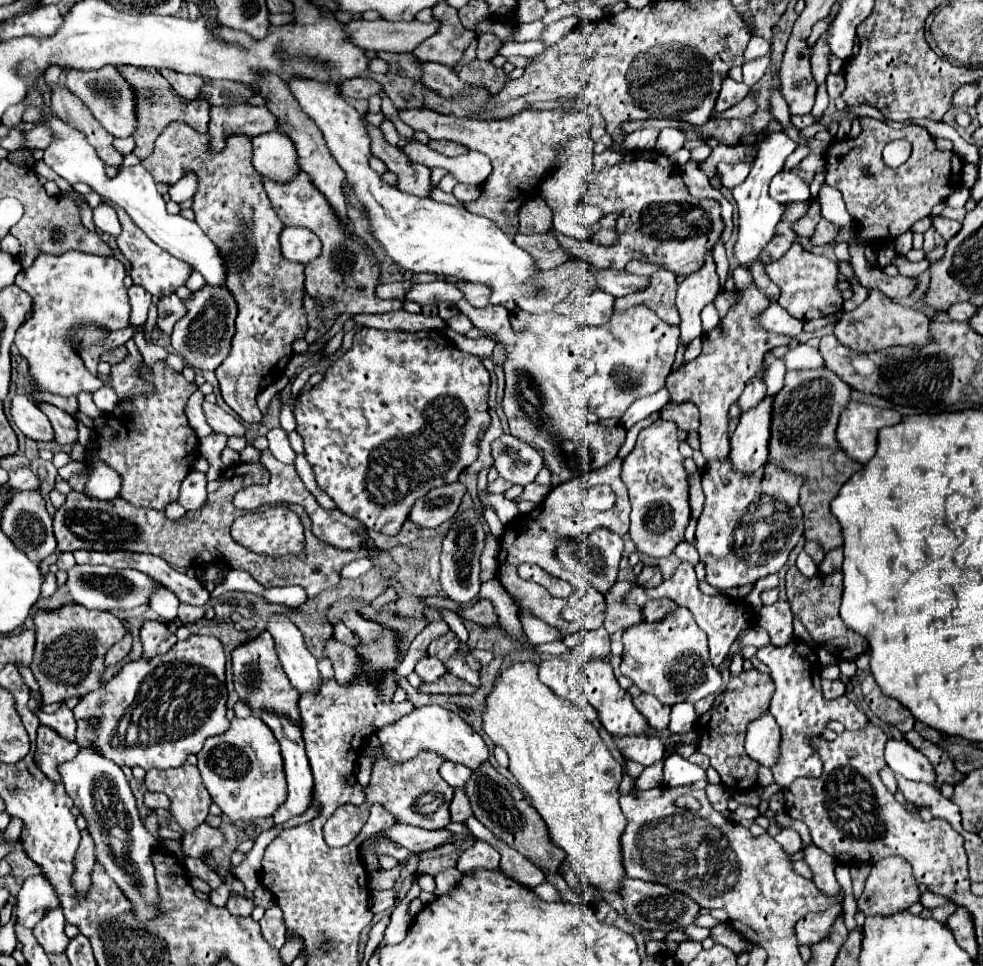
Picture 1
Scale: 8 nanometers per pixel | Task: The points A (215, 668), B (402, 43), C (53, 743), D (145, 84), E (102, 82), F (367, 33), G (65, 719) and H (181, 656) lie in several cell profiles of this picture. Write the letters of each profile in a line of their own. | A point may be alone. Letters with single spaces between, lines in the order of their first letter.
A H
B F
C
D
E
G

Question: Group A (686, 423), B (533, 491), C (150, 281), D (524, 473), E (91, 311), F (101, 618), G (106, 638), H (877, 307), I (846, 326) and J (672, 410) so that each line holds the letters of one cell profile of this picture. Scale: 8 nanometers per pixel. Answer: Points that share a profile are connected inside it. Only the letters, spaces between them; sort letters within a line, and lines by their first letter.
A J
B
C
D
E
F G
H I

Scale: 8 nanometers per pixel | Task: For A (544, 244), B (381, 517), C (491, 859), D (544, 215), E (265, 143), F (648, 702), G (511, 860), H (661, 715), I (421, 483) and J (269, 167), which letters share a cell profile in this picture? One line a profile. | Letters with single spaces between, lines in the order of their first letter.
A
B I
C
D
E J
F H
G

